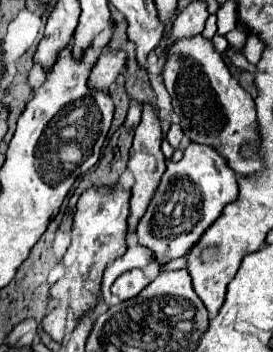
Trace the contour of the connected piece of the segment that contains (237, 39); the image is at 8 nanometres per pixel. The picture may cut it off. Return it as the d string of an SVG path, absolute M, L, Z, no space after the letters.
M237 24L231 32L227 32L227 34L225 34L225 38L229 40L229 44L231 44L231 46L235 46L235 48L237 48L237 52L241 52L241 48L245 46L245 38L247 38L247 34L245 34L245 28Z

